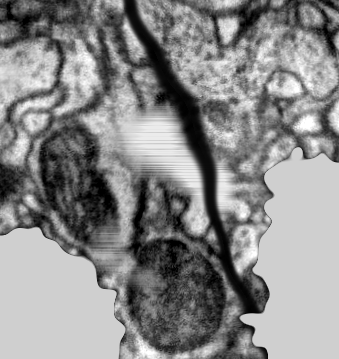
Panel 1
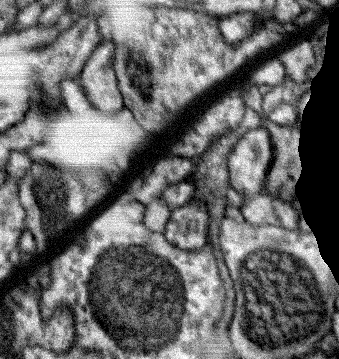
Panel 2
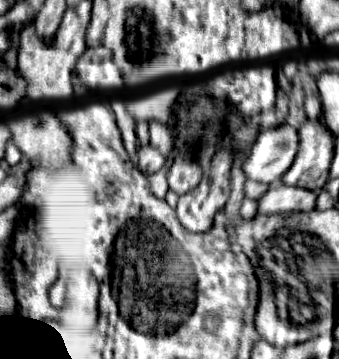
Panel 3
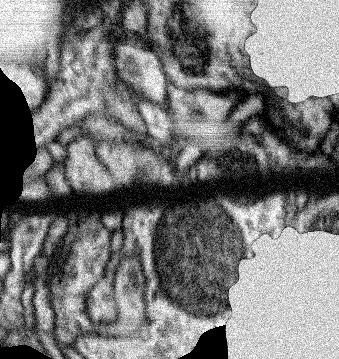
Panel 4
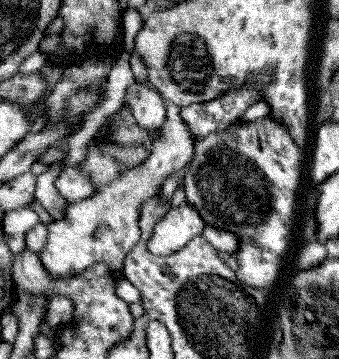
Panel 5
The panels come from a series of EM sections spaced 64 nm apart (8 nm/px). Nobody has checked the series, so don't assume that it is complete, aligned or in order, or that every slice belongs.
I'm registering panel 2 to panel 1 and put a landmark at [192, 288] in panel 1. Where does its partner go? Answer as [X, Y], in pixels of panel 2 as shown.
[153, 290]

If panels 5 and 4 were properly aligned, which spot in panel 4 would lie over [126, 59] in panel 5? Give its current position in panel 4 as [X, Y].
[122, 15]

